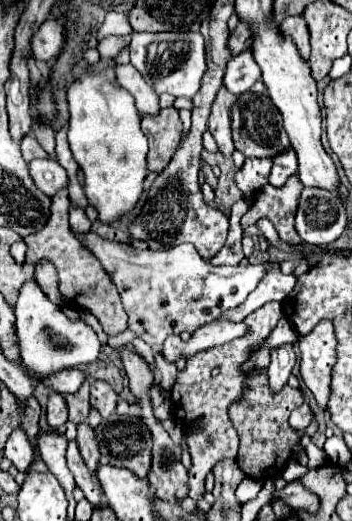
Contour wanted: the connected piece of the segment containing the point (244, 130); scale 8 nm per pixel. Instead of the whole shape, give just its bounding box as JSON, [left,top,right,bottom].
[233,92,291,158]

